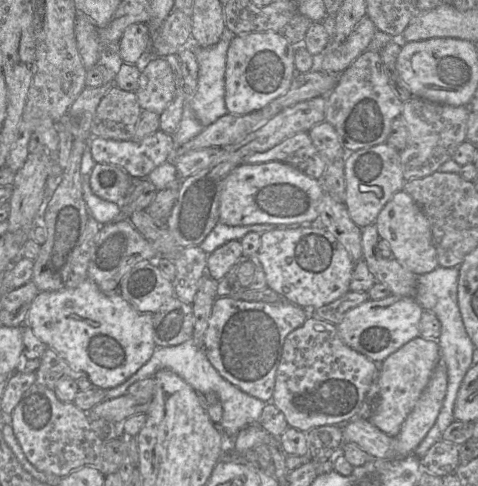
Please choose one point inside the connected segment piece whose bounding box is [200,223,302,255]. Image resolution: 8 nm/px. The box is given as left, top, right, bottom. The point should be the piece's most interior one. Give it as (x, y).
(220, 234)

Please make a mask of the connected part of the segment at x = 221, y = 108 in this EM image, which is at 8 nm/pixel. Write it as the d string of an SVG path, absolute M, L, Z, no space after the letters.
M225 28L220 40L213 46L203 48L193 43L188 45L198 63L198 83L195 92L189 98L189 105L203 127L228 113L225 107L225 70L227 50L234 36L235 34Z

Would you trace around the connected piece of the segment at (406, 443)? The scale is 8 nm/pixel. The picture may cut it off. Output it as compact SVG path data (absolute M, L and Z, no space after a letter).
M440 358L430 381L394 440L394 458L413 454L435 424L447 392L447 367Z

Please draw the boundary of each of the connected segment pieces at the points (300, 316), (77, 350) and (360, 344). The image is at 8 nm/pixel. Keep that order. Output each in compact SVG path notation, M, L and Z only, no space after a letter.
M217 297L204 335L203 350L221 377L267 403L272 399L285 338L308 317L309 311L288 301L266 303Z
M87 278L76 288L40 291L29 307L25 324L73 369L85 372L93 386L111 389L152 356L156 348L152 317L134 309L119 292L105 293Z
M389 295L380 300L368 299L350 309L337 330L341 340L350 348L377 364L412 339L420 336L420 320L424 309L414 297Z

